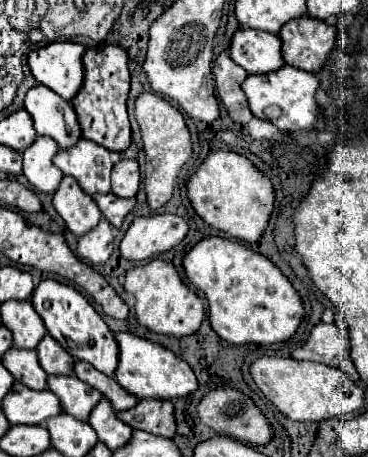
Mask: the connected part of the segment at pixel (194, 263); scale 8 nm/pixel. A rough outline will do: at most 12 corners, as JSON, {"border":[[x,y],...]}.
{"border":[[205,237],[183,259],[213,331],[281,343],[305,307],[267,257]]}

